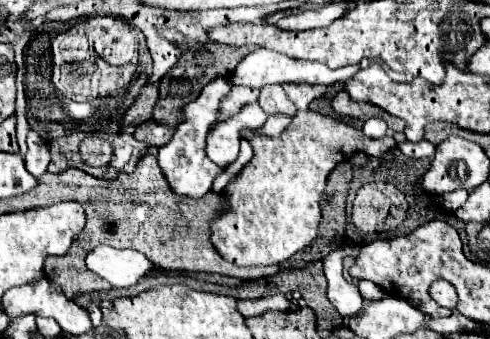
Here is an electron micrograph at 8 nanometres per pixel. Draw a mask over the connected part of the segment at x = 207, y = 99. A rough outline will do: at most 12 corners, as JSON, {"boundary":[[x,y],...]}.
{"boundary":[[228,78],[184,108],[186,122],[158,150],[176,194],[200,198],[224,166],[206,156],[206,134]]}

